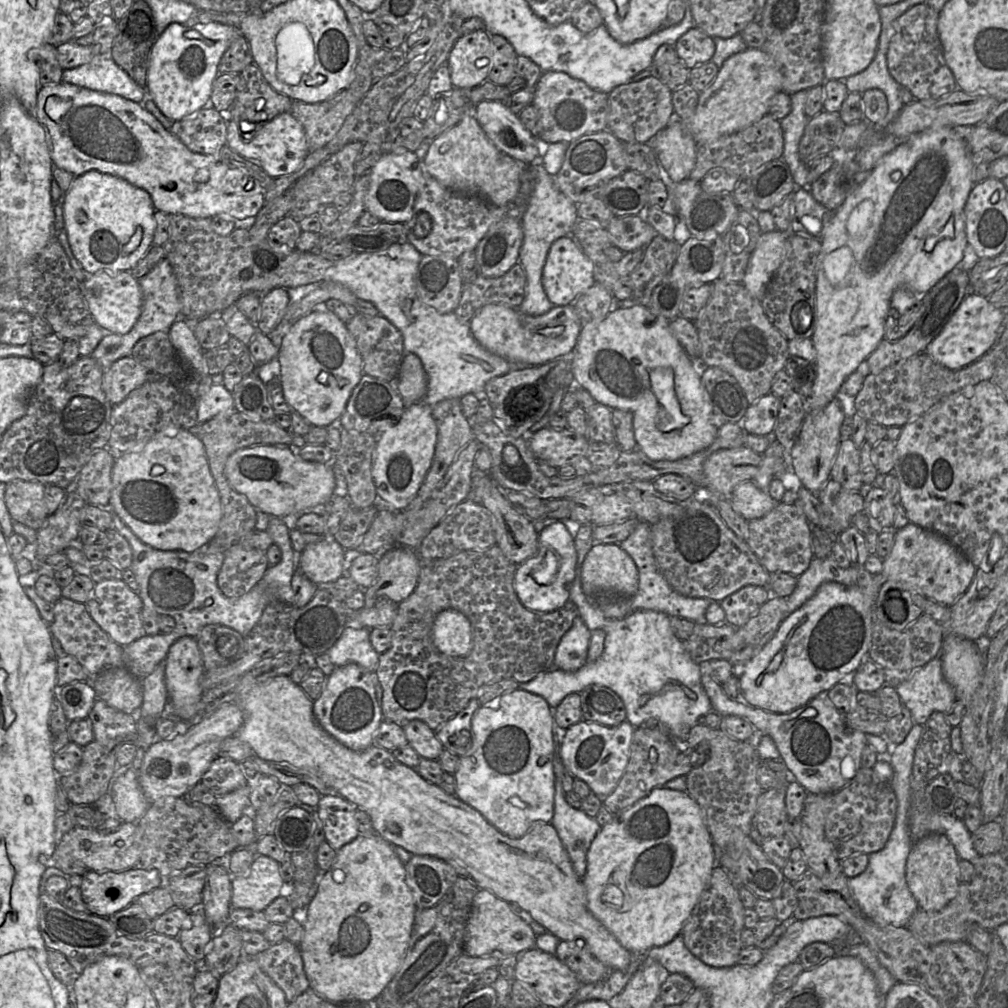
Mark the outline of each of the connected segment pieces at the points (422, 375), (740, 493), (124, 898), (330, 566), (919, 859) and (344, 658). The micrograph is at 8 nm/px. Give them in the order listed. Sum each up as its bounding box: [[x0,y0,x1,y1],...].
[[395,353,428,405],[728,481,779,521],[80,867,164,918],[298,536,345,585],[906,833,960,911],[326,627,380,673]]

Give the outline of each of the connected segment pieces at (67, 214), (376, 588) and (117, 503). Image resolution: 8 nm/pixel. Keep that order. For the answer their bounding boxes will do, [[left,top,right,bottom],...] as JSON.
[[63,170,156,274],[364,547,419,608],[109,426,222,553]]

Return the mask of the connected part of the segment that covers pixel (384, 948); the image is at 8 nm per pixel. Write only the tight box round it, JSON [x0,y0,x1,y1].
[299,834,417,1003]

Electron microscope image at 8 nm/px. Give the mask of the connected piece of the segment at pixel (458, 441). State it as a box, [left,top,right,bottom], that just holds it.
[403,398,476,511]

